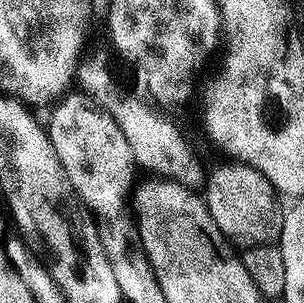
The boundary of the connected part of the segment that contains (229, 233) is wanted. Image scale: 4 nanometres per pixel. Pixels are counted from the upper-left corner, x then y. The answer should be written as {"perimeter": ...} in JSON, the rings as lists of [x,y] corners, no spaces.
{"perimeter":[[[224,161],[221,167],[207,172],[206,186],[202,198],[208,206],[214,225],[224,234],[224,238],[237,248],[257,247],[259,243],[276,243],[280,237],[282,207],[276,204],[276,188],[254,169],[245,163]]]}

